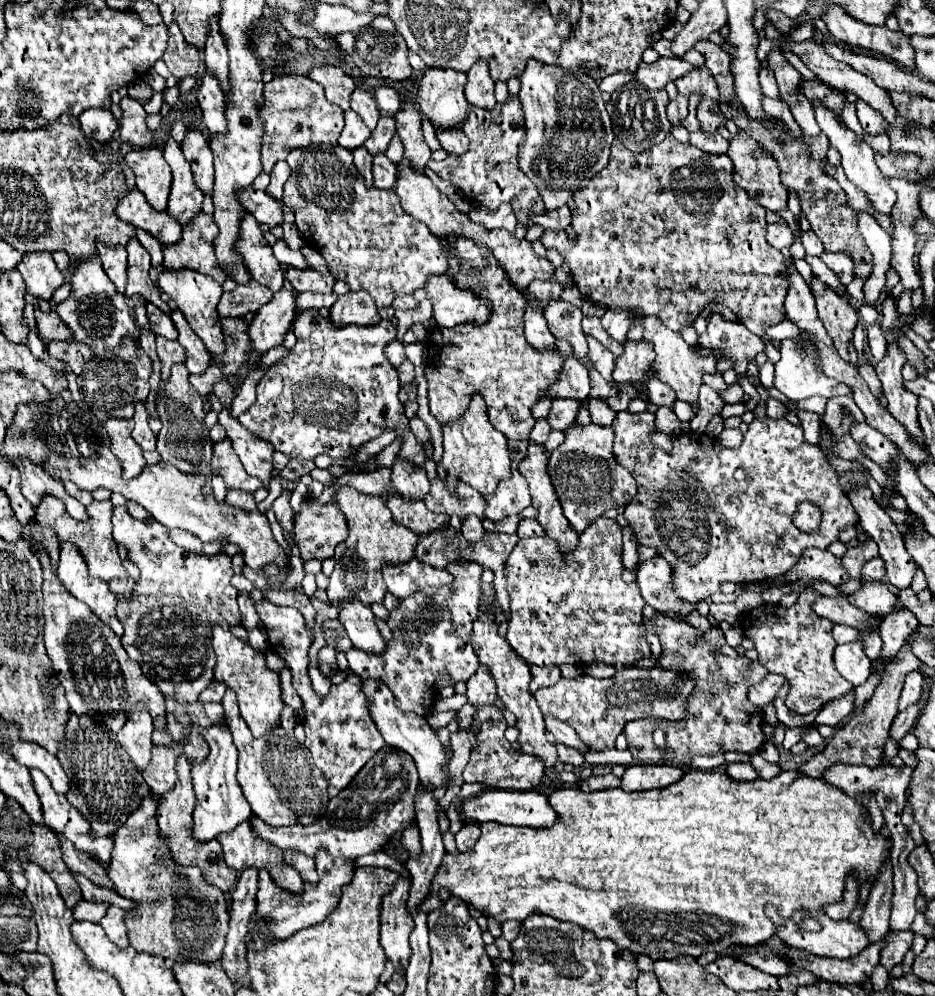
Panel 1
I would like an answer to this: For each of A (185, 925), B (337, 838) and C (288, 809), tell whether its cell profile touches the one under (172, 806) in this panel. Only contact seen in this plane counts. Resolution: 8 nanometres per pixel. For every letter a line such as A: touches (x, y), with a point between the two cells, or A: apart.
A: touches (171, 856)
B: apart
C: apart

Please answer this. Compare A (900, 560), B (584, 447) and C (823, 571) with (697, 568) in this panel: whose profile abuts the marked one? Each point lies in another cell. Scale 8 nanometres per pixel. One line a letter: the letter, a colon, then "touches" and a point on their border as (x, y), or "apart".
A: touches (852, 505)
B: touches (623, 466)
C: touches (803, 552)

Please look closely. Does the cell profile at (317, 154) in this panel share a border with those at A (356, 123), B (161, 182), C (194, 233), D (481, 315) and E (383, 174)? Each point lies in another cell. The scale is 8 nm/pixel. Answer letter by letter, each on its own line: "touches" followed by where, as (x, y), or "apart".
A: touches (344, 147)
B: apart
C: apart
D: touches (431, 276)
E: touches (382, 187)

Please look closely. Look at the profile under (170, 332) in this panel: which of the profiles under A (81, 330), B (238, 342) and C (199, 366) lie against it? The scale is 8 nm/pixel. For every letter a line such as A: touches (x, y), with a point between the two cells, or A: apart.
A: touches (148, 317)
B: apart
C: touches (174, 325)

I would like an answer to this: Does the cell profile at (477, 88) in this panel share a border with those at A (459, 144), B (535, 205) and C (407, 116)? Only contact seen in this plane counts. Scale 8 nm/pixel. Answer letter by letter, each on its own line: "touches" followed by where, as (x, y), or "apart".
A: apart
B: touches (483, 108)
C: apart

